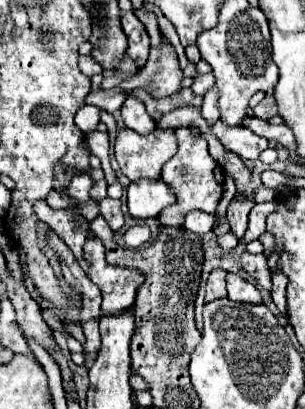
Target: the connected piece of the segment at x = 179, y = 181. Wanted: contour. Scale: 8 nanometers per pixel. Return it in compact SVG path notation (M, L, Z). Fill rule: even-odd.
M177 128L175 136L179 142L179 150L169 162L165 162L161 178L173 188L177 200L173 206L169 206L169 208L165 208L165 212L161 212L159 222L163 226L181 226L187 212L195 210L195 208L197 210L209 210L209 214L215 214L217 204L219 204L221 194L223 194L223 180L225 180L221 166L209 156L205 138L191 136L189 128Z

